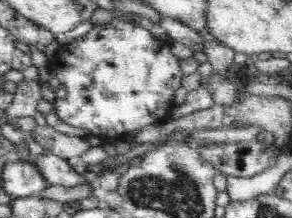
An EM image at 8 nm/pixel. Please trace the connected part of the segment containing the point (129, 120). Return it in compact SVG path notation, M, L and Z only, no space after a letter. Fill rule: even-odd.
M113 19L107 23L94 24L92 30L88 30L88 34L84 34L82 38L76 38L74 42L68 42L67 46L60 46L60 50L56 50L56 53L52 54L52 58L47 63L48 70L51 70L52 74L55 74L56 78L59 79L59 82L67 88L67 96L64 99L56 99L53 103L53 110L63 122L70 124L70 126L88 130L90 134L98 136L102 143L112 143L118 138L131 137L139 128L144 128L152 123L161 123L166 117L170 117L173 108L172 95L180 88L180 81L183 76L183 72L180 70L180 60L170 51L171 46L172 41L152 35L152 32L136 22Z

